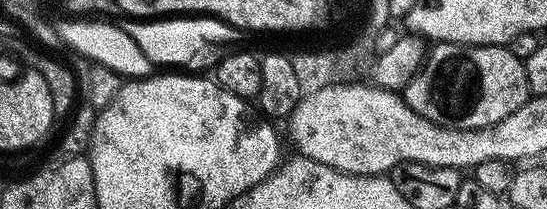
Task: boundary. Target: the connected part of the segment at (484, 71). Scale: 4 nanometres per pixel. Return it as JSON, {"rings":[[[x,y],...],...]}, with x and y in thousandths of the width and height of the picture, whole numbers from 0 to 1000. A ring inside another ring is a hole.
{"rings":[[[804,206],[795,220],[797,239],[781,258],[779,287],[761,368],[750,402],[735,431],[735,459],[750,517],[764,550],[771,550],[779,569],[786,569],[797,598],[815,617],[879,617],[881,608],[896,608],[907,598],[918,569],[925,569],[932,550],[940,550],[940,531],[952,522],[963,483],[969,478],[969,431],[965,416],[965,364],[958,335],[958,297],[949,292],[938,254],[918,215],[859,215],[843,225],[832,206]]]}

